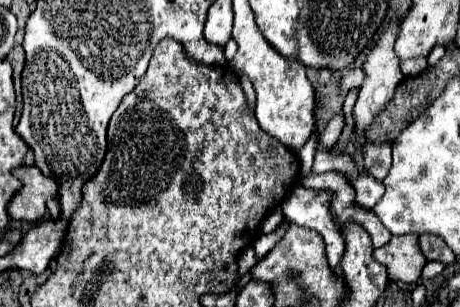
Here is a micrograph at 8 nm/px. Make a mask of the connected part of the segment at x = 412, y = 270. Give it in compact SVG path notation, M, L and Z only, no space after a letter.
M417 234L393 236L387 246L381 246L373 252L375 260L387 268L391 280L413 284L421 276L421 268L427 264L419 244Z

